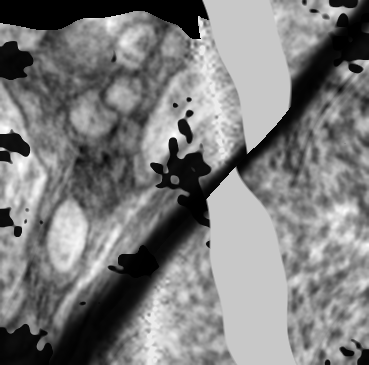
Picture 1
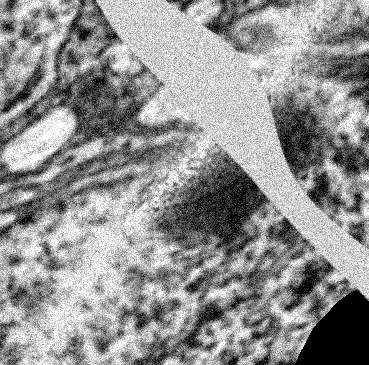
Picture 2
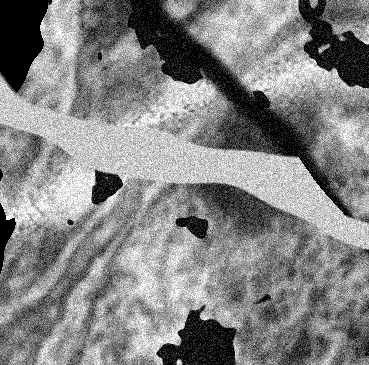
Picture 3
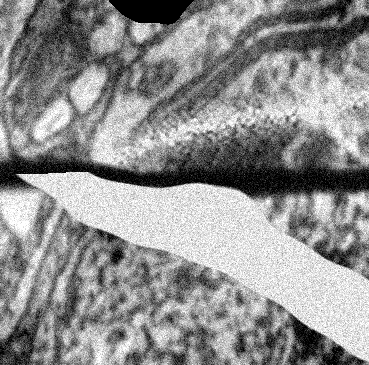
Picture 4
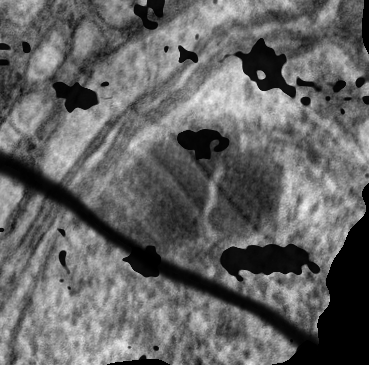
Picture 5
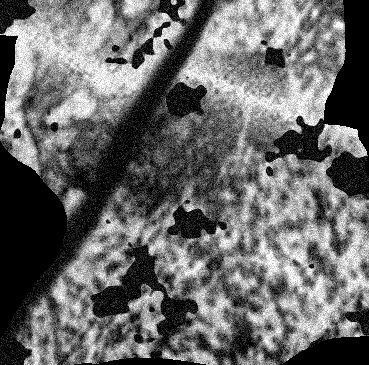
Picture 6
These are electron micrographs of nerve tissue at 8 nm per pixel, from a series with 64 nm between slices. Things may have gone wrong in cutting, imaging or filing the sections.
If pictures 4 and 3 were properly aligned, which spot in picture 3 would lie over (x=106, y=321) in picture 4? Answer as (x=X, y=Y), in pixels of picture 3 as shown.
(x=145, y=308)

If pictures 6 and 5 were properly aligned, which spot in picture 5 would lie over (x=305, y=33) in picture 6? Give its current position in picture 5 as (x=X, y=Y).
(x=297, y=126)

